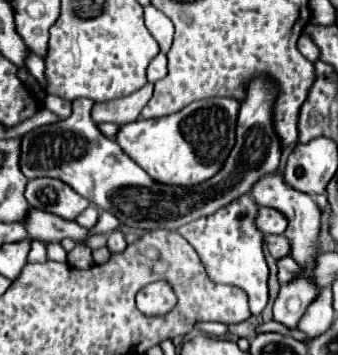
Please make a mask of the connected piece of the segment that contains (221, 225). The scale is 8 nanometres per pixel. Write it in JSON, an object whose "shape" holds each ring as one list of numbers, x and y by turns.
{"shape":[[244,195,228,203,226,207,218,209,214,215,200,217,178,229,178,233,200,255,206,267,206,273,214,283,236,285,248,293,252,315,260,315,268,303,266,283,270,275,268,263,264,257,264,233,256,229,256,215,258,215,258,203,250,195]]}

